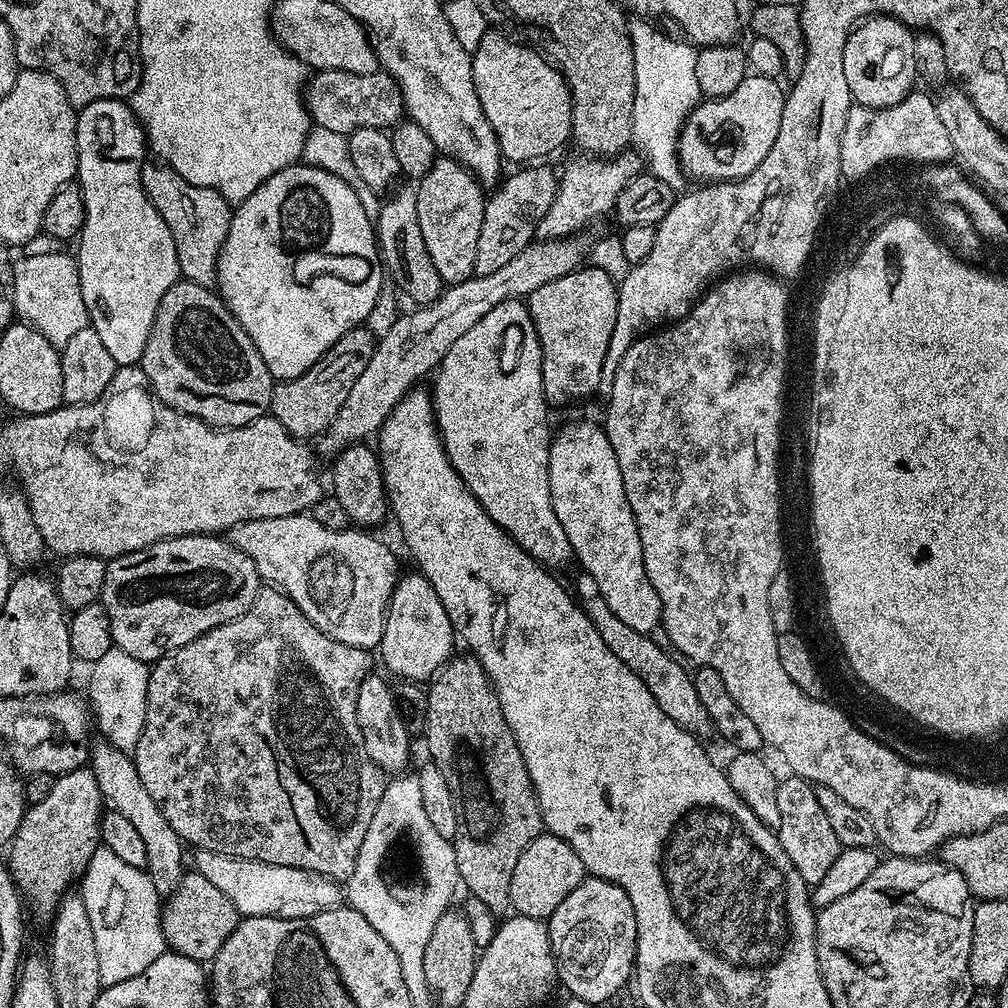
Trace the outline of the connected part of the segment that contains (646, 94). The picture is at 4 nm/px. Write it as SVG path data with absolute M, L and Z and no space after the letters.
M640 18L630 28L636 75L632 144L635 151L642 157L647 171L655 179L666 182L667 186L675 190L680 190L686 183L678 151L680 131L685 118L702 100L696 73L697 49L683 39L671 40L670 37L663 36L652 24L655 23Z

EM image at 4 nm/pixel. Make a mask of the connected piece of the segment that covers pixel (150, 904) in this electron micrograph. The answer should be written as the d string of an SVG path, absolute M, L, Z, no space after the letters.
M99 847L90 858L82 877L82 895L94 930L95 949L98 950L98 969L101 985L126 982L157 960L166 950L164 931L160 925L162 898L154 890L154 882L147 871L122 862L114 850Z

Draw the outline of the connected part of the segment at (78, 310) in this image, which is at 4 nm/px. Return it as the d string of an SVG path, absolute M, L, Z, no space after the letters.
M61 250L50 254L24 254L14 263L14 306L23 323L34 326L57 350L66 346L78 330L89 327L86 302L82 302L82 286L78 282L75 255Z

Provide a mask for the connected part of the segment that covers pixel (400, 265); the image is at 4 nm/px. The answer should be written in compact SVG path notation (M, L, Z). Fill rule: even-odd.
M415 187L400 188L389 200L385 199L380 206L379 214L374 217L376 242L382 257L387 275L394 281L397 289L405 297L413 300L413 305L433 304L440 297L446 285L438 270L434 270L434 261L426 250L422 239L422 229L418 226L418 202Z

